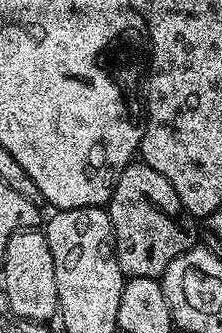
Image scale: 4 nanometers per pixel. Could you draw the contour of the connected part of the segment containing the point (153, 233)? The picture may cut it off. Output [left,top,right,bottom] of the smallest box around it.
[109,160,200,279]

